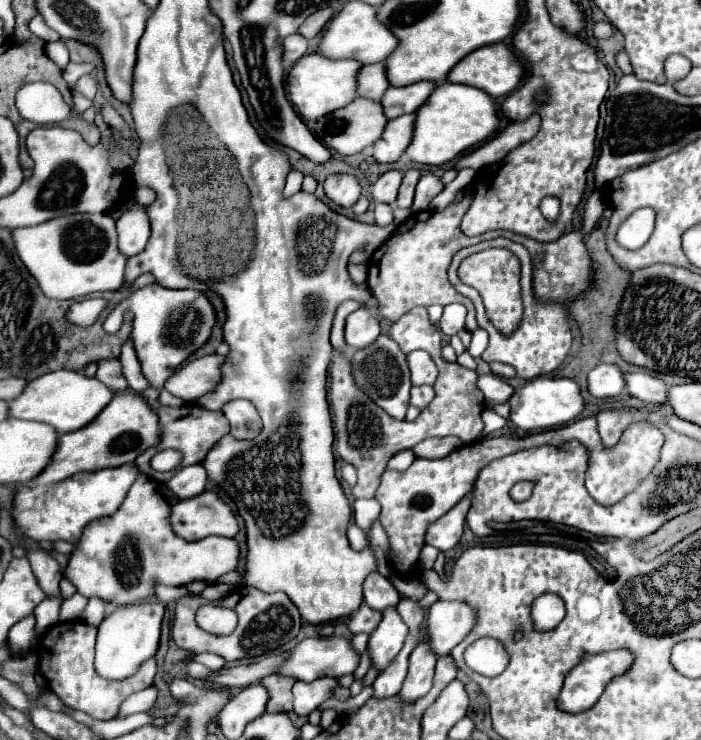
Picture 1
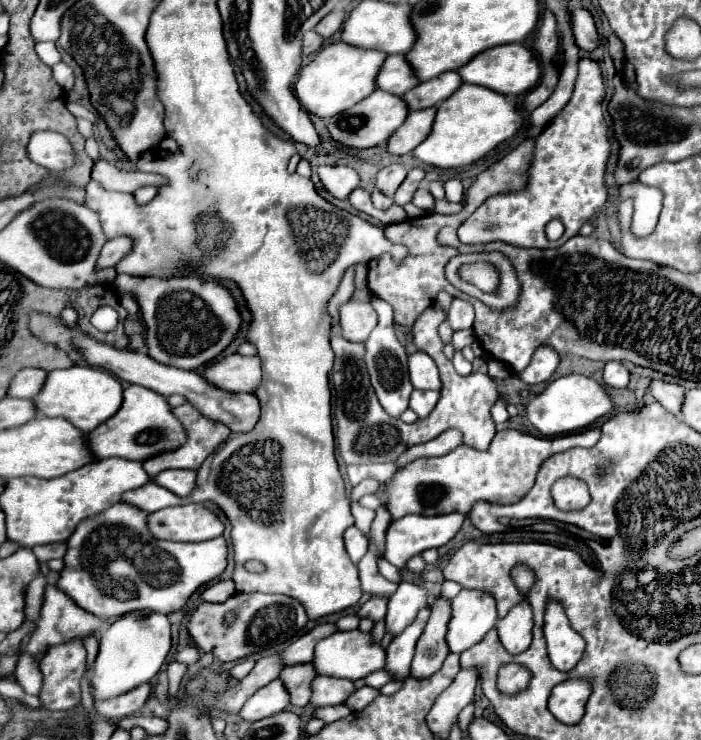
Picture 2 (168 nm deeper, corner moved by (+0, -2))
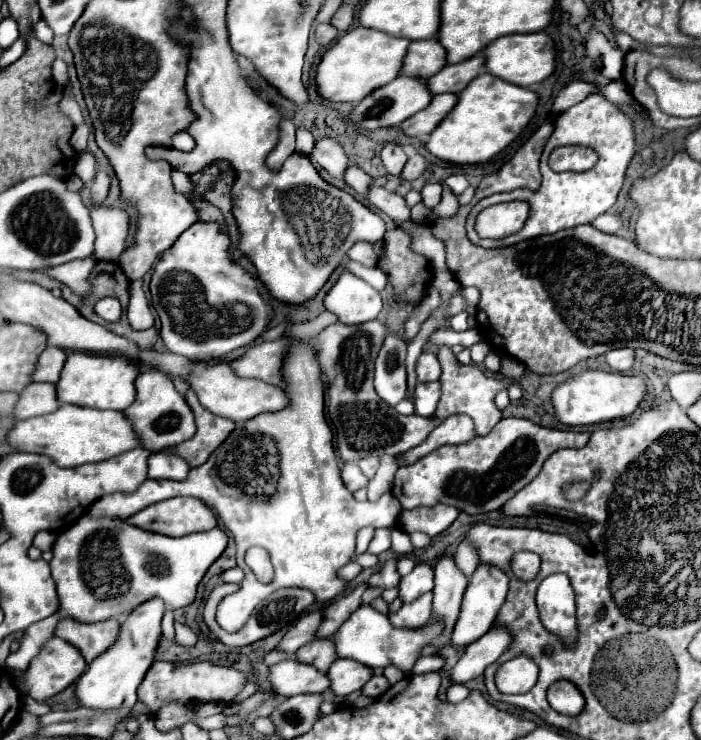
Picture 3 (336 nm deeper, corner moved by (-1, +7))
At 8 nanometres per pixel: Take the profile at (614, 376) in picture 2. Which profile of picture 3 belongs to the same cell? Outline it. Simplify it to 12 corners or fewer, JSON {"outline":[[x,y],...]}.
{"outline":[[614,349],[606,353],[608,365],[626,373],[634,363],[632,349]]}

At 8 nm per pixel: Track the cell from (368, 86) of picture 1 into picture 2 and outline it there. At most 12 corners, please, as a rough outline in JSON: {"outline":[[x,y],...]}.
{"outline":[[405,54],[385,60],[377,86],[403,96],[421,80]]}

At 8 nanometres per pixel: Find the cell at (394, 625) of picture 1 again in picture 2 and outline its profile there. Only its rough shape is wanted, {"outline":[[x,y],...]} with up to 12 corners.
{"outline":[[401,582],[389,598],[387,630],[397,636],[427,606],[427,590]]}

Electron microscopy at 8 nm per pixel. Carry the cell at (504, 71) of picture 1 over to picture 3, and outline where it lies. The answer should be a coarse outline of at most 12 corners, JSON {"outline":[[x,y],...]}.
{"outline":[[544,33],[506,35],[484,55],[486,71],[530,87],[556,69]]}

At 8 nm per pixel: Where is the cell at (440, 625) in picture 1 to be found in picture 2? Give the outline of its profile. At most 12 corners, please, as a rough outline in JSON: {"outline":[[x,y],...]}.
{"outline":[[461,590],[447,644],[461,654],[497,626],[495,598]]}

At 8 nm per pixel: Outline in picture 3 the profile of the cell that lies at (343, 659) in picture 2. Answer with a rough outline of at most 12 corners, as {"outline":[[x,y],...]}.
{"outline":[[364,605],[332,641],[340,659],[410,673],[442,623],[396,629]]}

